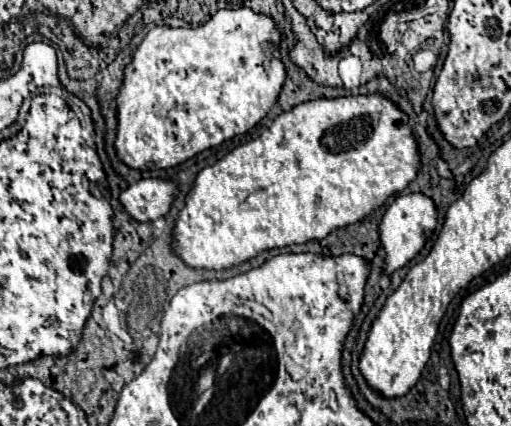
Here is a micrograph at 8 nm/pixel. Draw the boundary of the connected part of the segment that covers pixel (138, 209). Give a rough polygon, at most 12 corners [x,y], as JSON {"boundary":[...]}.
{"boundary":[[141,179],[121,193],[135,221],[167,215],[177,193],[169,179]]}

